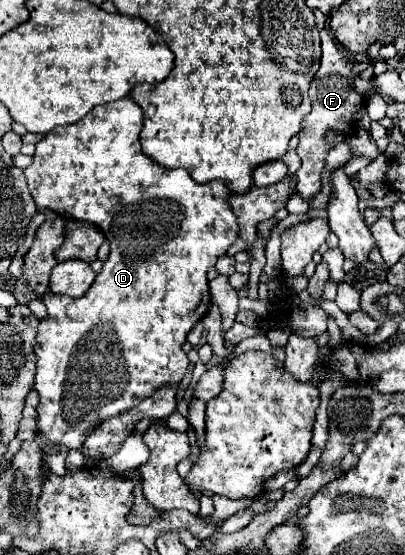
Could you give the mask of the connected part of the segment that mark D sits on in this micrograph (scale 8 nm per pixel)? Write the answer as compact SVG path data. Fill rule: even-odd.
M122 98L122 100L114 100L108 102L104 106L94 108L88 116L84 116L82 120L78 120L76 124L70 126L60 126L54 128L52 132L48 132L38 144L36 144L36 152L34 152L34 162L24 170L26 178L28 178L28 188L32 192L32 198L36 200L36 206L40 210L48 208L54 210L56 214L64 216L64 218L74 218L74 220L92 220L106 236L106 240L112 244L112 252L110 258L104 262L102 272L96 276L94 284L90 286L90 290L82 296L82 298L66 298L60 294L44 294L42 300L46 304L48 316L44 320L40 320L38 326L38 334L36 334L36 344L34 344L34 354L36 354L36 376L34 376L34 390L40 396L38 402L38 434L46 440L48 446L54 446L56 450L78 450L84 440L90 436L90 432L94 430L96 424L100 424L102 420L116 416L124 410L134 408L136 404L140 404L144 398L152 396L152 392L156 392L162 386L178 386L186 368L188 368L188 356L182 350L182 344L186 342L188 332L192 330L192 326L204 318L204 314L208 312L208 304L210 300L210 290L208 290L208 278L206 278L206 270L210 266L216 264L216 260L220 256L226 254L228 246L234 244L234 240L238 238L238 224L236 224L236 216L232 212L232 208L228 206L228 188L224 182L216 180L216 182L208 182L208 184L196 184L188 172L184 168L180 170L164 170L162 166L158 166L156 162L152 162L140 148L140 128L142 128L142 110L130 100L130 98Z

